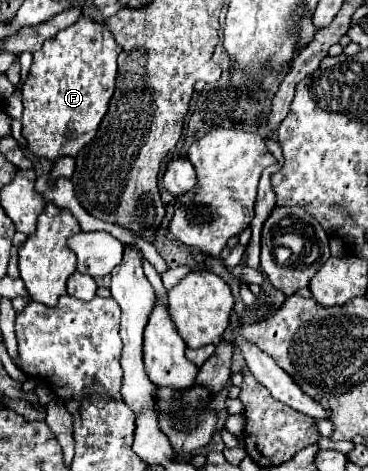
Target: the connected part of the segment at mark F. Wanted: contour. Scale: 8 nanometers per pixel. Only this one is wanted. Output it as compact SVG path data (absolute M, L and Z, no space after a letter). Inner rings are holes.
M80 16L78 22L60 30L54 38L46 40L40 50L34 52L34 62L30 66L30 74L26 84L22 86L22 136L28 142L28 148L34 156L46 160L58 160L60 156L76 156L96 134L104 114L108 112L108 102L114 94L116 86L116 58L122 48L116 44L112 32L104 26L104 22L92 20L88 16Z

